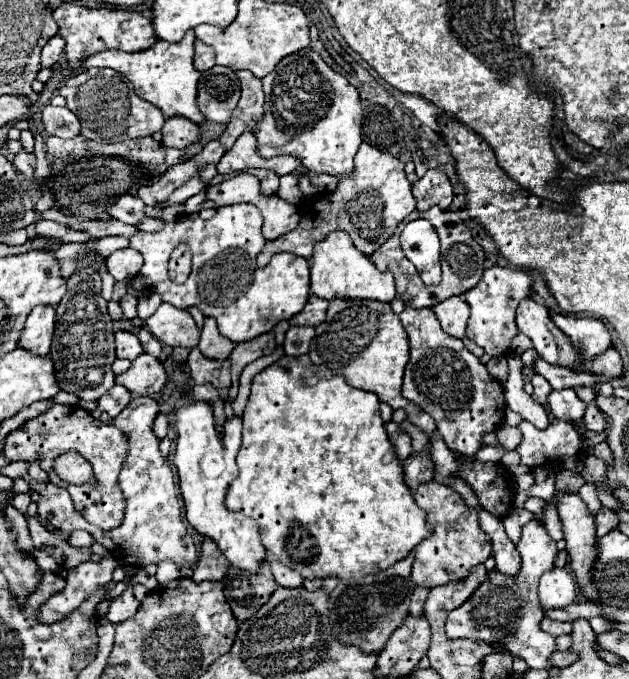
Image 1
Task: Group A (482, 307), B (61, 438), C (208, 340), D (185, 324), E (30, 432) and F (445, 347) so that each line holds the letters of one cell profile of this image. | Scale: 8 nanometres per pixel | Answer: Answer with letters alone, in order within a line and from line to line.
A
B E
C
D
F

